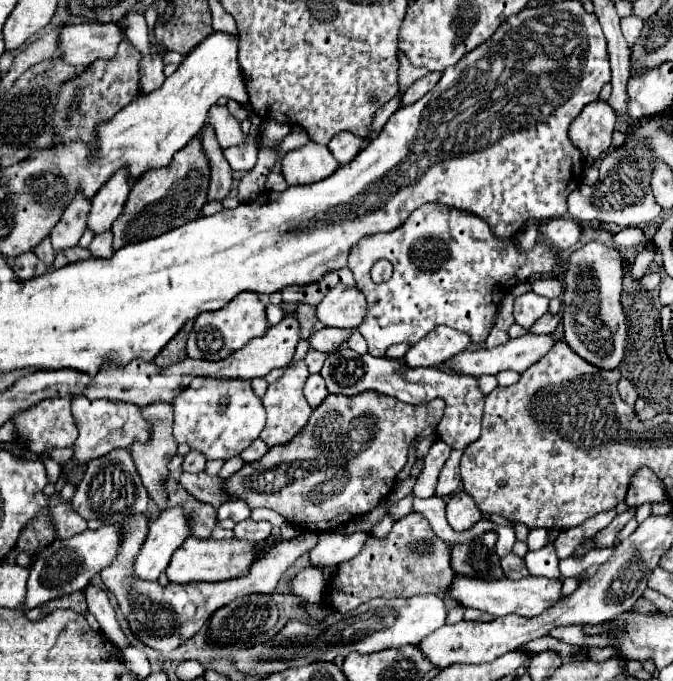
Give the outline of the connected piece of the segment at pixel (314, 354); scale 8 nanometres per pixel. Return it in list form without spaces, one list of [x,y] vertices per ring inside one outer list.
[[[310,351],[308,355],[306,355],[306,365],[308,365],[308,369],[310,369],[310,373],[320,373],[320,369],[322,369],[322,365],[324,365],[324,361],[326,361],[326,357],[328,355],[324,355],[324,353],[318,353],[318,351]]]

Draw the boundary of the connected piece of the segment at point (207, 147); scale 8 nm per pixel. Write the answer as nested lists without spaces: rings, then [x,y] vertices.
[[[206,127],[202,129],[202,147],[204,147],[204,153],[208,155],[208,163],[212,167],[212,175],[210,175],[210,187],[208,187],[208,199],[224,199],[228,197],[230,189],[232,189],[232,169],[228,165],[228,161],[224,159],[222,155],[222,147],[218,145],[216,141],[216,135],[212,131],[212,127]]]

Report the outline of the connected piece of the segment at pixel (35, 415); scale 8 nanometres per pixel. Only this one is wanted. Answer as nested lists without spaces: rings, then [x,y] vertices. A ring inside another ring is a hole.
[[[68,395],[44,399],[44,403],[36,403],[36,407],[28,407],[28,411],[20,411],[12,419],[18,437],[26,439],[28,451],[40,455],[48,447],[74,445],[78,429],[70,413],[70,401]]]

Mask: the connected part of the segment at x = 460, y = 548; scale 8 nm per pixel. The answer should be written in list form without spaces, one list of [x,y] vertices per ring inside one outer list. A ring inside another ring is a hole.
[[[486,531],[468,543],[454,543],[452,549],[452,569],[460,575],[478,579],[500,579],[504,577],[498,557],[496,557],[496,533]]]

